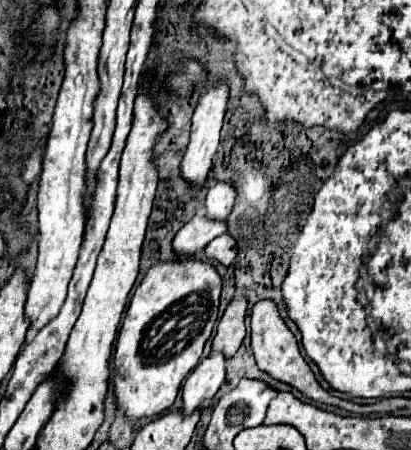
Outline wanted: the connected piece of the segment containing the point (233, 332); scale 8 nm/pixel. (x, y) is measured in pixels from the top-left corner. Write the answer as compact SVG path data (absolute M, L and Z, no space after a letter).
M238 295L230 301L230 305L226 307L214 341L212 341L212 351L214 353L222 353L224 359L234 357L234 353L238 351L238 347L244 341L246 335L246 327L244 327L244 315L246 315L246 299L244 295Z

